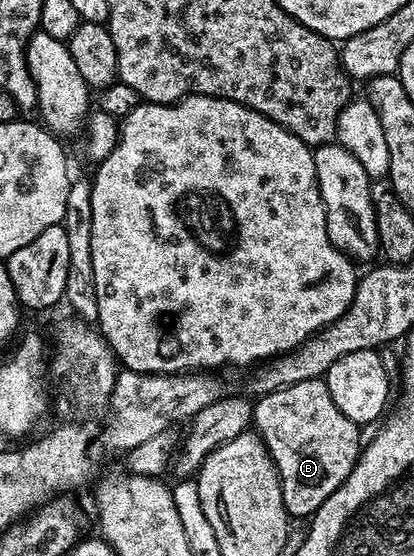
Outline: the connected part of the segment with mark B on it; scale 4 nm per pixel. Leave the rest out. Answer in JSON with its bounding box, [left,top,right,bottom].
[254,377,362,519]

